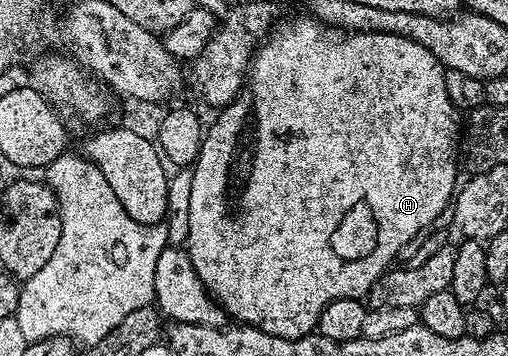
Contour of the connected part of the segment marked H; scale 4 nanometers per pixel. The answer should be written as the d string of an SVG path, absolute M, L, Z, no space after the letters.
M305 17L296 19L294 27L280 27L281 25L279 25L255 49L252 61L248 67L248 81L245 83L244 89L228 105L221 107L219 114L222 115L211 126L209 123L208 129L205 131L202 147L198 153L198 161L192 167L194 175L190 178L190 199L186 202L186 243L184 243L184 249L192 260L192 268L196 272L196 276L202 281L202 287L226 311L231 319L237 320L242 324L264 327L272 336L280 336L281 338L307 338L309 334L315 333L318 329L320 312L324 312L324 308L328 308L328 304L332 304L332 300L340 300L341 298L365 299L370 293L372 284L376 284L379 276L395 265L400 248L404 248L404 244L415 241L418 234L434 226L436 216L440 216L440 212L444 212L444 208L451 205L452 199L456 194L456 187L460 182L460 177L458 178L458 166L460 170L460 112L448 100L448 88L446 87L447 69L442 62L436 60L436 56L432 56L432 52L428 52L428 48L424 48L424 44L399 34L376 32L375 30L369 32L347 32L337 26L328 26L325 22L317 21L313 17Z

